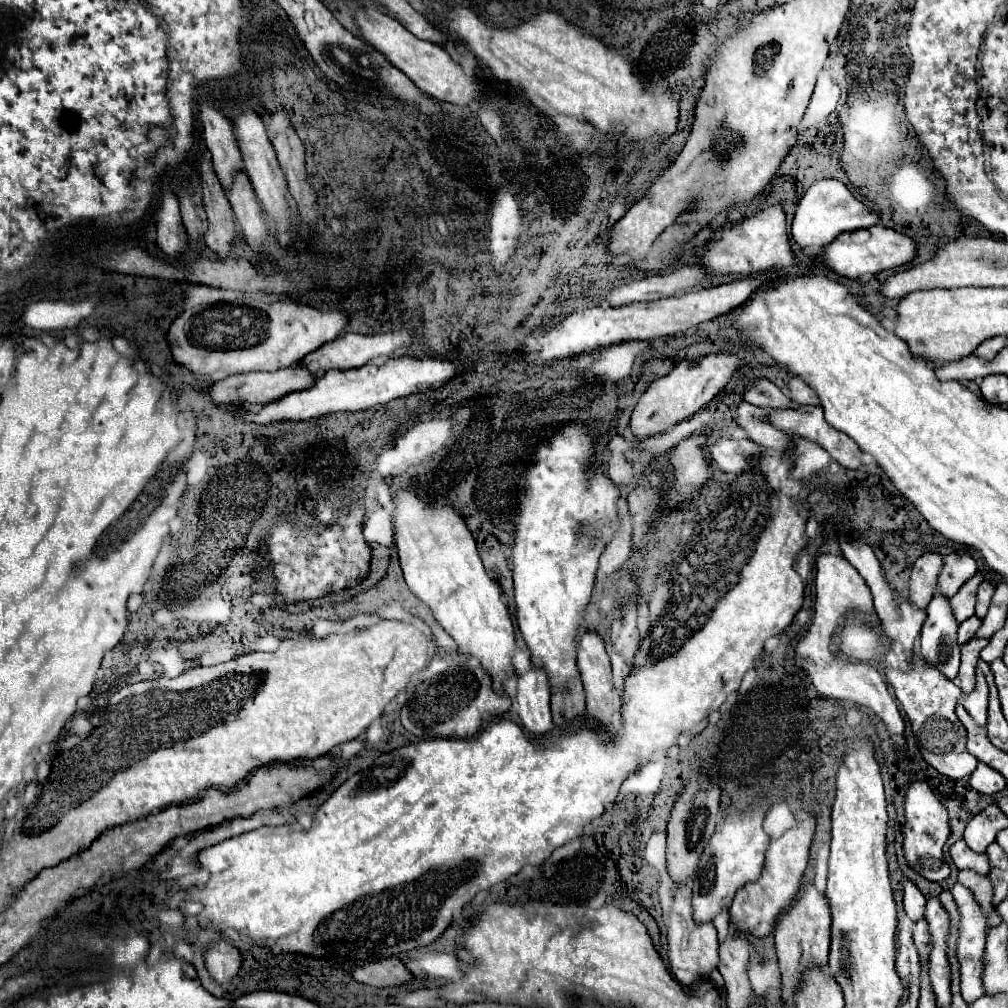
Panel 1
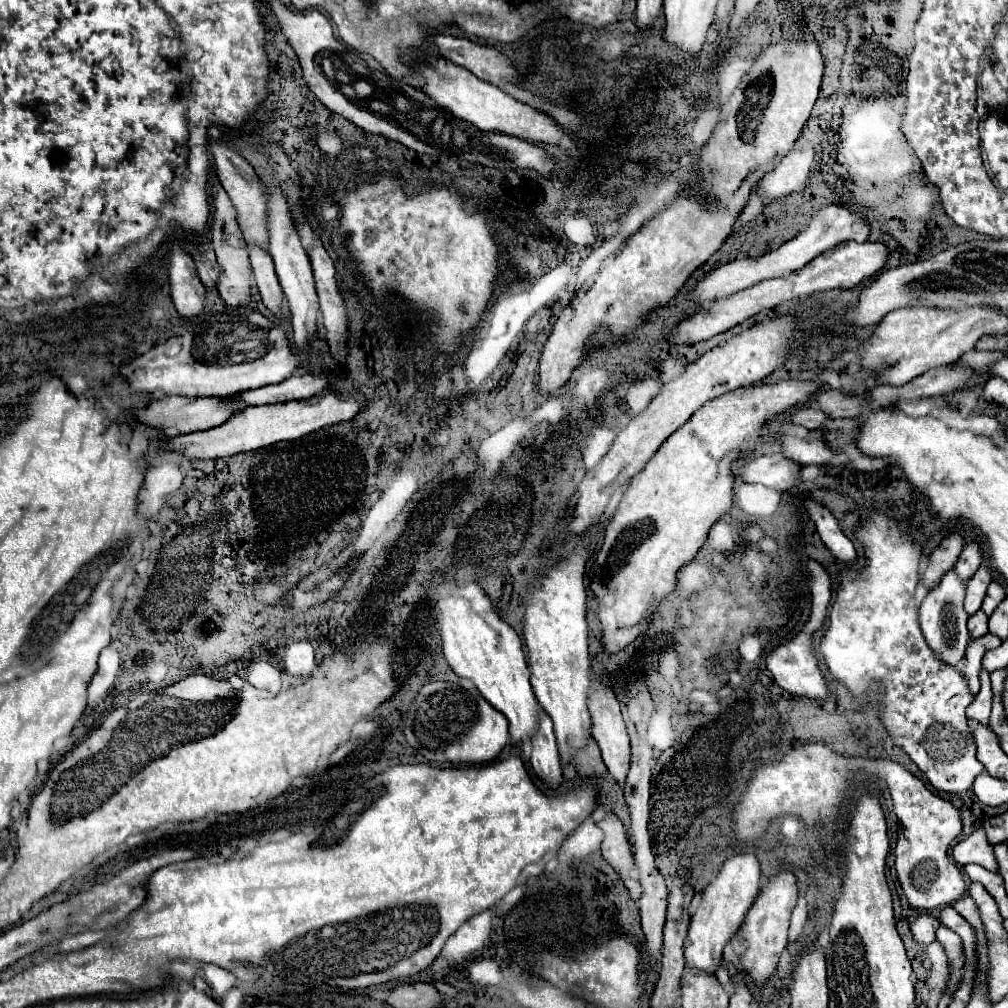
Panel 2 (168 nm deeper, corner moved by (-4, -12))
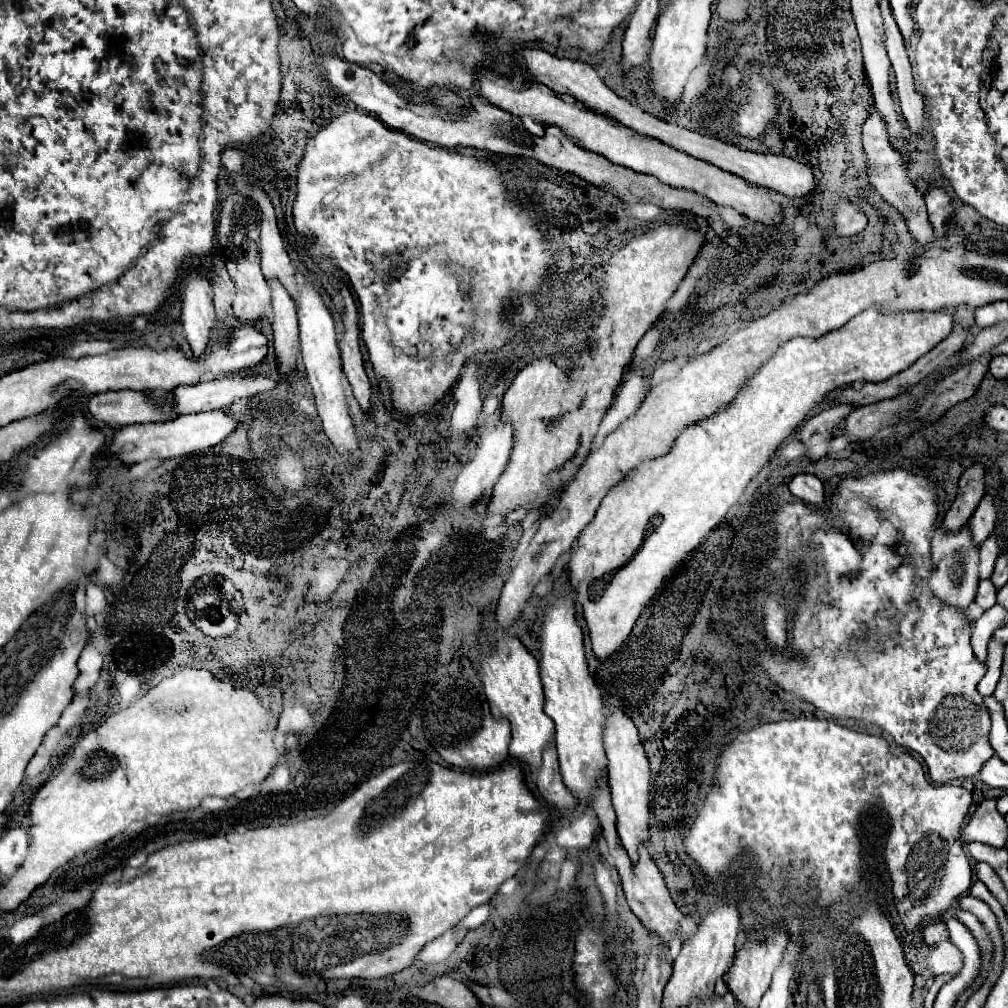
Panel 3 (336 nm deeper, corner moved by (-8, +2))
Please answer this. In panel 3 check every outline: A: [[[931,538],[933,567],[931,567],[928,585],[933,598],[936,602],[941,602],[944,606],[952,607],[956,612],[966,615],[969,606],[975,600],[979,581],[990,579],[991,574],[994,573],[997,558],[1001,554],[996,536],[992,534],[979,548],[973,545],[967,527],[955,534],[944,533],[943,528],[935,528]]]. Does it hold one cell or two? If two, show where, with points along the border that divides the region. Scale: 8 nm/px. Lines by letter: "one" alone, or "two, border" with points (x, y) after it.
A: two, border (978, 548), (977, 571), (979, 580)

